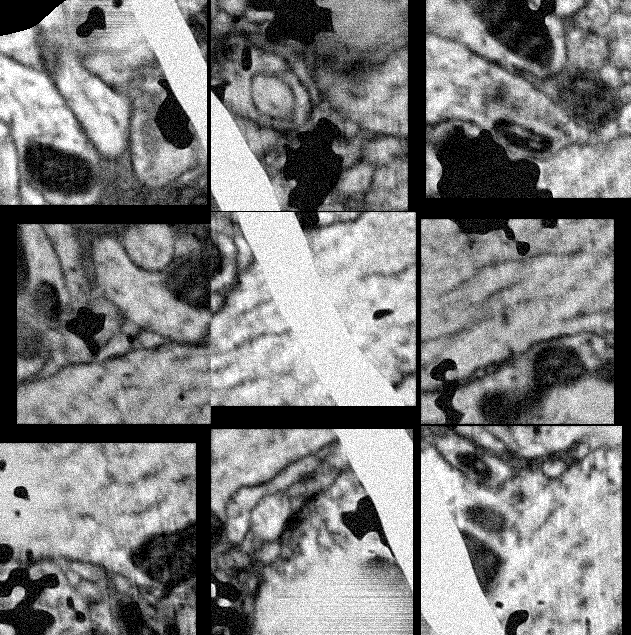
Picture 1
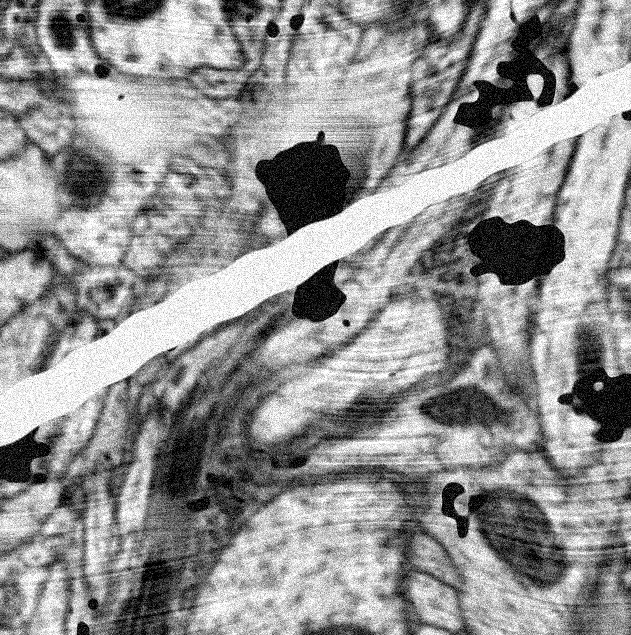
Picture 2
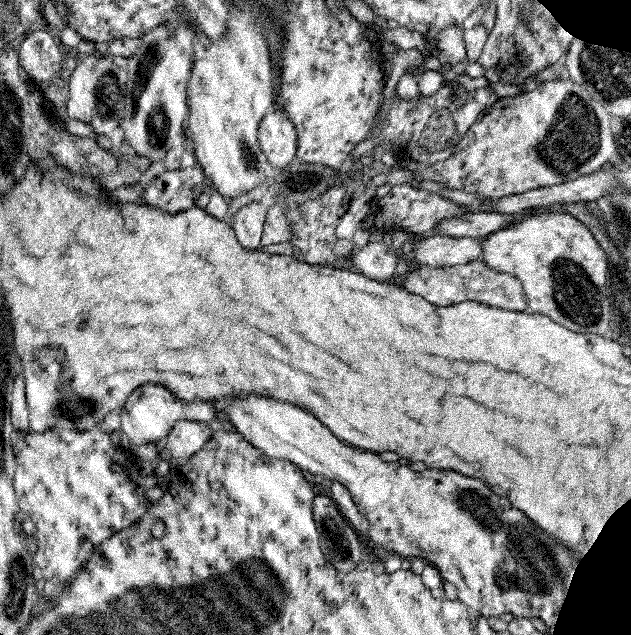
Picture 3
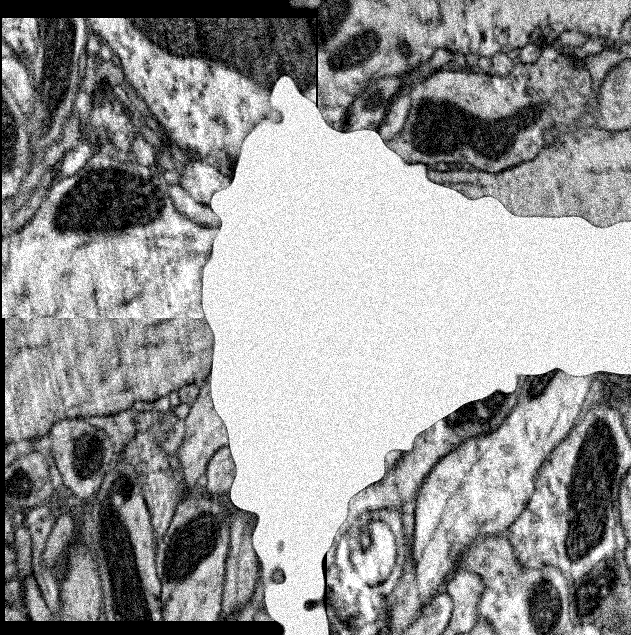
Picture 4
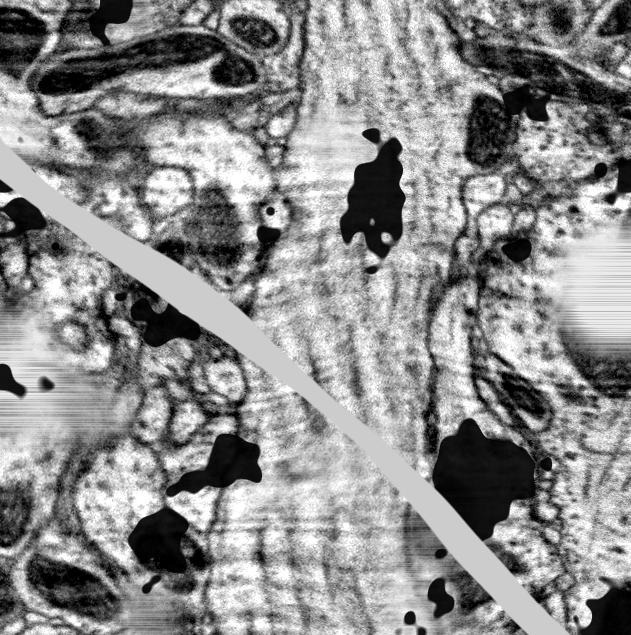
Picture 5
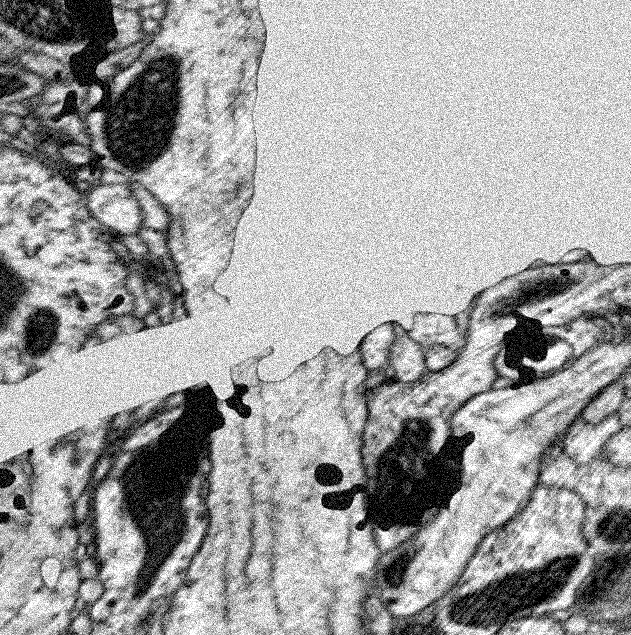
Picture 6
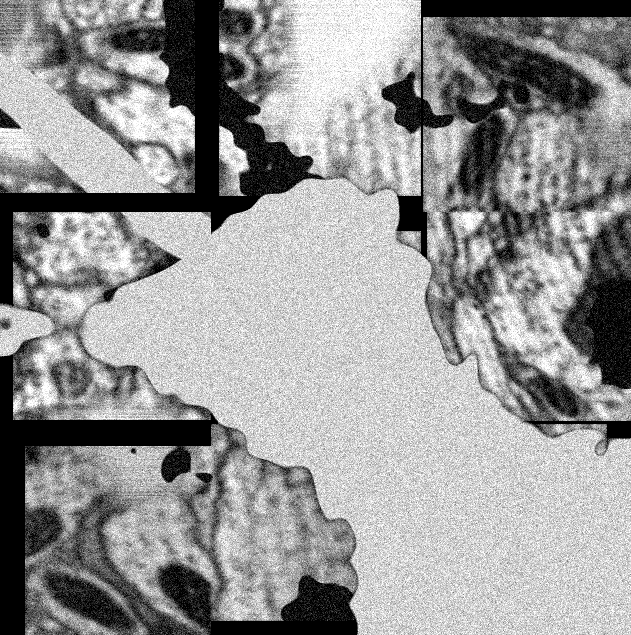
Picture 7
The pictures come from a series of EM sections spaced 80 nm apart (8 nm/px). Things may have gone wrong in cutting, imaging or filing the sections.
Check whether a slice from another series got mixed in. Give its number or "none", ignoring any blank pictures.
2

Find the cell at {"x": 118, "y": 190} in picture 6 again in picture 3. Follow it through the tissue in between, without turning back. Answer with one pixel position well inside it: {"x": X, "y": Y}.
{"x": 186, "y": 438}

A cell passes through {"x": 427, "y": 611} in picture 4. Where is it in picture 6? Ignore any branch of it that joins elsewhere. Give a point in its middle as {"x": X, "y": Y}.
{"x": 607, "y": 403}

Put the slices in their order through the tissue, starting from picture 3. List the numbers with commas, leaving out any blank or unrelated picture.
3, 7, 5, 1, 4, 6

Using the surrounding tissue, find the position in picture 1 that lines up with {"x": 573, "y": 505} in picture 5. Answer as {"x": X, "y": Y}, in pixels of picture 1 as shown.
{"x": 611, "y": 465}

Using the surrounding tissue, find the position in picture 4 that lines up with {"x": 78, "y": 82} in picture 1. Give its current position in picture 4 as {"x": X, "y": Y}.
{"x": 231, "y": 615}

